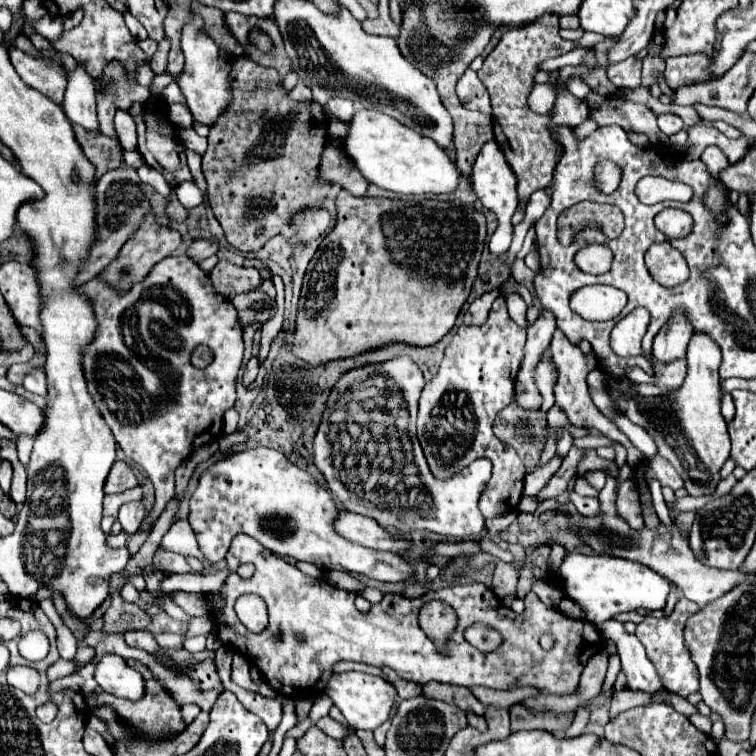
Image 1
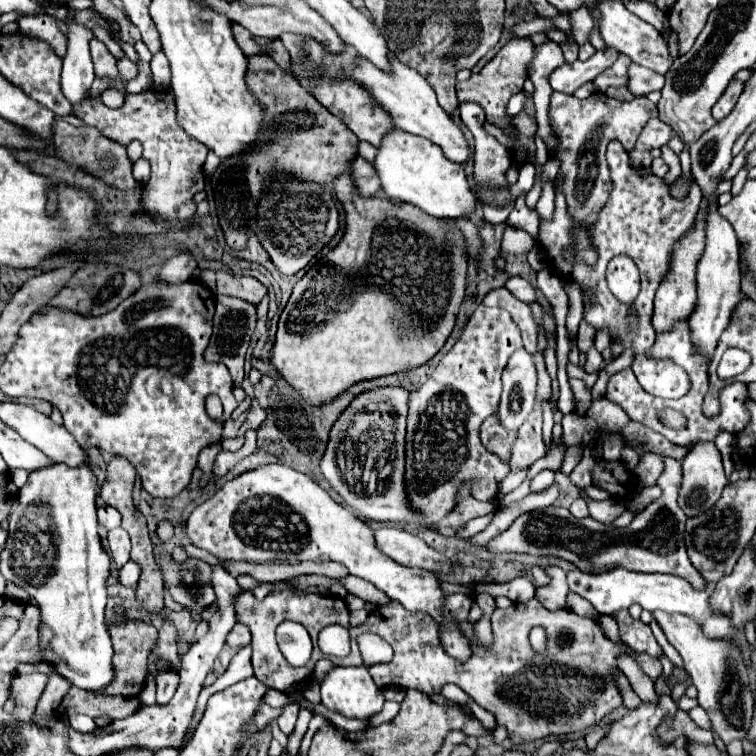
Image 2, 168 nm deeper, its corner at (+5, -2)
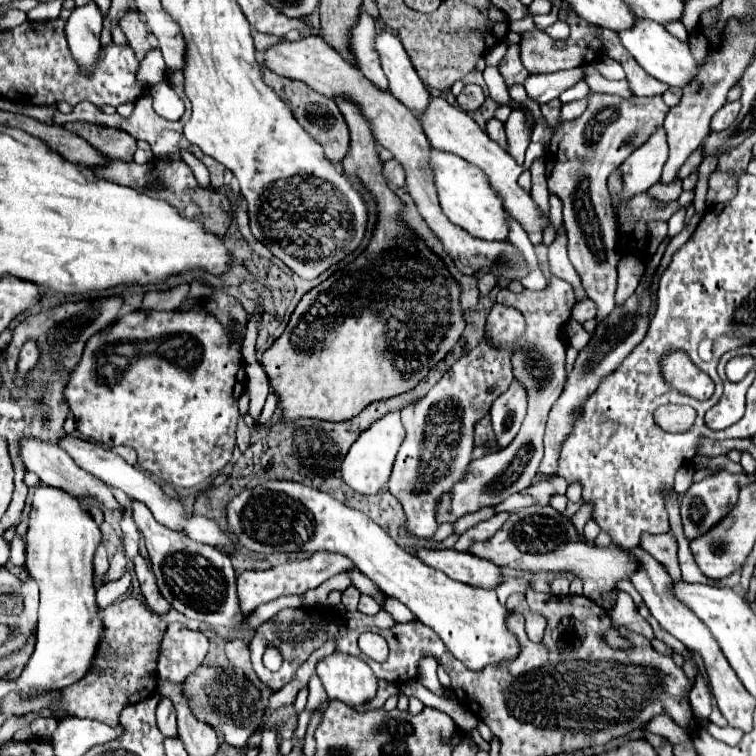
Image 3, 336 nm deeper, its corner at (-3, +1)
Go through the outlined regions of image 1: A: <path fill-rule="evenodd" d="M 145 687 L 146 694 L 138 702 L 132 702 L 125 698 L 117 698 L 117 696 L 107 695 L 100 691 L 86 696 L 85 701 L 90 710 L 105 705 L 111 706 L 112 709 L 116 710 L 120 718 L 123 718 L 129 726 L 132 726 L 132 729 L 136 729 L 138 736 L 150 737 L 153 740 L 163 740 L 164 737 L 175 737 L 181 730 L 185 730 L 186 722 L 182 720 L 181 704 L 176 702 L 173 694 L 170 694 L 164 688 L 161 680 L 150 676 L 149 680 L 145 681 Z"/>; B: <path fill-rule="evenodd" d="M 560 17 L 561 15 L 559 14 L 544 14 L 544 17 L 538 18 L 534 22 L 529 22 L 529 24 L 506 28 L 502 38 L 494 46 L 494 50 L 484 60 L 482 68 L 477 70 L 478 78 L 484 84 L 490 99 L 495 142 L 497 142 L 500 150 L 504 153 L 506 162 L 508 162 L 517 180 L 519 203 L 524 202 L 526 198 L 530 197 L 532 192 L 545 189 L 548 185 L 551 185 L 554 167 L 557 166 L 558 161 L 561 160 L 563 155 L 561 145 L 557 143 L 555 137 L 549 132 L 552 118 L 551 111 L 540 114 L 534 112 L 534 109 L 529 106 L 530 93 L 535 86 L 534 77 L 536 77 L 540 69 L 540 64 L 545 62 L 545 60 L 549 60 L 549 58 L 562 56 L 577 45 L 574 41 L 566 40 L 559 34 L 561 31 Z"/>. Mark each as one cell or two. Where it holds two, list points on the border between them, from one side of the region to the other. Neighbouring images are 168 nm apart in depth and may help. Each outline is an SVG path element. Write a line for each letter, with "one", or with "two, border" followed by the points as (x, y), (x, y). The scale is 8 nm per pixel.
A: one
B: one

